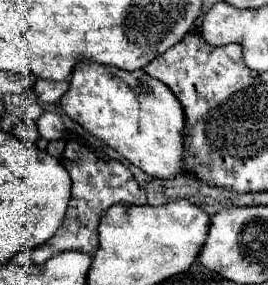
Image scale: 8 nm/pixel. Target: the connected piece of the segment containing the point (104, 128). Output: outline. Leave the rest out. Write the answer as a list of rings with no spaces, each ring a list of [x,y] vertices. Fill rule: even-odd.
[[[80,61],[70,79],[70,89],[60,99],[62,109],[66,115],[74,121],[78,121],[84,129],[88,129],[92,135],[108,143],[112,149],[116,149],[124,159],[128,159],[132,165],[140,167],[144,173],[156,179],[174,179],[176,175],[186,175],[188,171],[182,165],[184,159],[184,111],[182,103],[178,103],[178,97],[158,79],[150,77],[142,69],[138,71],[122,71],[118,67],[106,67],[94,61]]]

